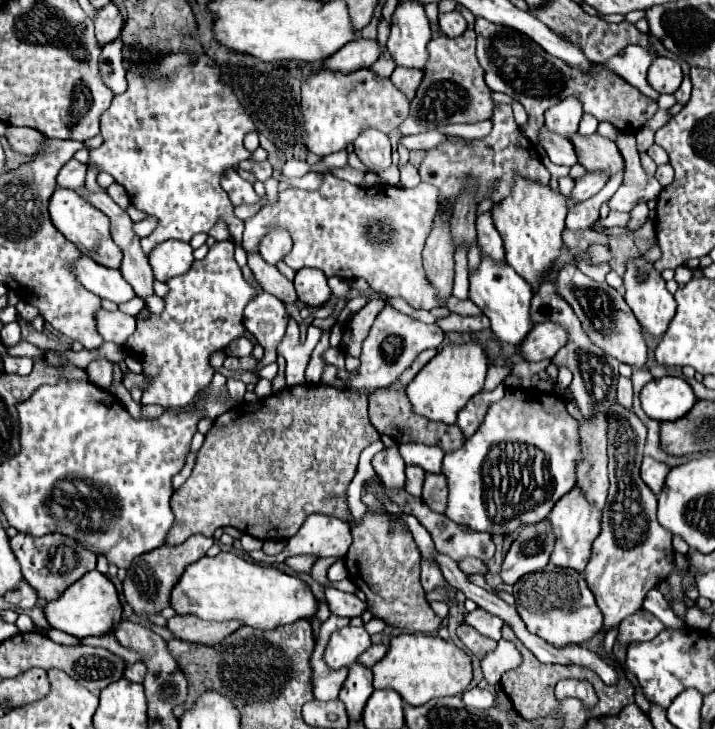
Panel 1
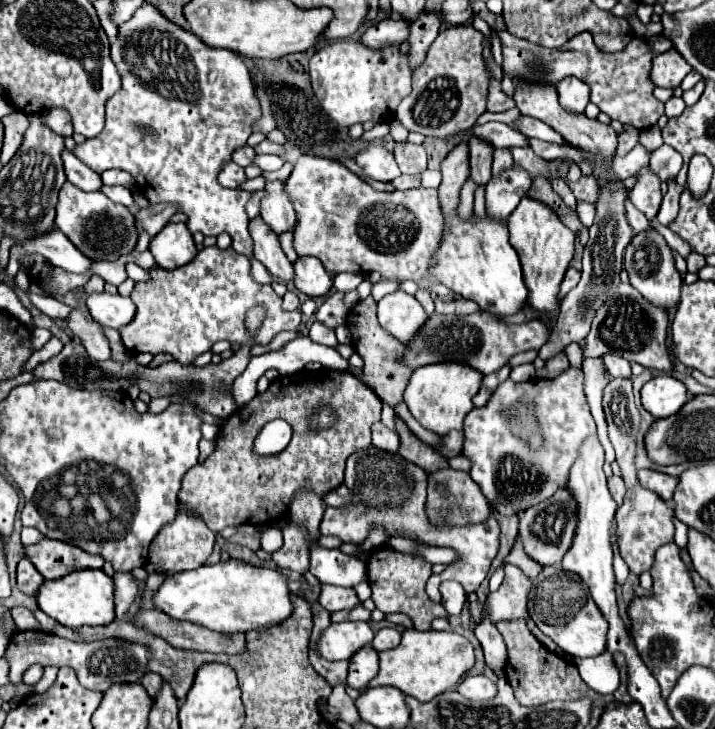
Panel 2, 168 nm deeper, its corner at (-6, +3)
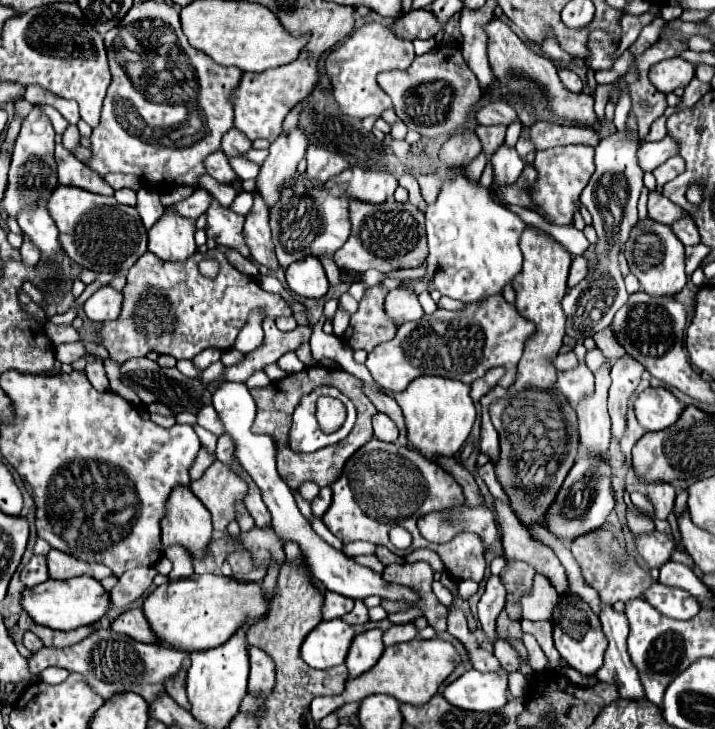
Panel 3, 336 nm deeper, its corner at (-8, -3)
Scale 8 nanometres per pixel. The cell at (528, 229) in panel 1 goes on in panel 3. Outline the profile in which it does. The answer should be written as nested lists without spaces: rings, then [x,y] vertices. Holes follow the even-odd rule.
[[[528,225],[520,237],[520,249],[524,255],[524,265],[518,277],[514,277],[516,291],[516,309],[522,317],[536,323],[536,333],[526,343],[526,351],[518,363],[518,377],[510,387],[508,401],[500,399],[492,407],[492,423],[500,435],[502,457],[498,459],[496,477],[502,483],[510,505],[520,521],[526,525],[526,517],[542,521],[546,507],[554,501],[558,487],[574,465],[578,455],[578,429],[576,429],[576,411],[566,405],[566,399],[554,391],[556,369],[550,359],[562,347],[566,315],[560,307],[562,297],[566,295],[566,279],[572,263],[568,249],[550,237],[540,227]],[[530,393],[530,399],[526,397]],[[528,403],[538,403],[536,407]],[[508,405],[508,407],[506,407]],[[516,405],[516,407],[514,407]]]

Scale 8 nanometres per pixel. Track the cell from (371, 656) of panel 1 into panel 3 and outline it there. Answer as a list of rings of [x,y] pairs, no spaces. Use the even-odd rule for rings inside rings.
[[[412,623],[406,625],[392,625],[386,633],[384,633],[384,645],[396,645],[396,643],[406,643],[410,639],[416,637],[416,627]]]

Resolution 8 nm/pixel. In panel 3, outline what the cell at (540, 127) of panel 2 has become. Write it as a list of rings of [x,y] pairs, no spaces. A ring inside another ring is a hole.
[[[494,101],[494,103],[484,105],[476,113],[476,119],[478,119],[480,125],[506,125],[506,127],[510,123],[520,121],[514,107],[510,107],[508,103],[502,103],[502,101]]]

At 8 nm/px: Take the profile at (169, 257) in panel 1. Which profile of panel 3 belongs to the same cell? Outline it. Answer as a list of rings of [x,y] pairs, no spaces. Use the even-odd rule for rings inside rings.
[[[162,215],[148,231],[148,251],[162,261],[186,261],[196,253],[194,219]]]

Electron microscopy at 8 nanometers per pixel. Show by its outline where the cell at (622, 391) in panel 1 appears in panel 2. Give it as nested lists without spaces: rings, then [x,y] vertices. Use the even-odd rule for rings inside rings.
[[[606,353],[602,359],[604,359],[604,365],[608,367],[612,377],[632,377],[630,363],[624,357],[616,357],[612,353]]]

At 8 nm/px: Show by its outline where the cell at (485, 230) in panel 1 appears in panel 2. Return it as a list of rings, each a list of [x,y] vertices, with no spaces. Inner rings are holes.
[[[512,165],[498,177],[492,177],[486,185],[486,211],[492,217],[506,219],[528,193],[532,179],[520,165]]]

